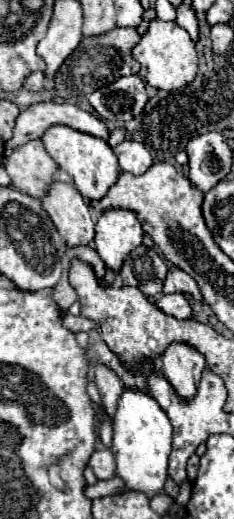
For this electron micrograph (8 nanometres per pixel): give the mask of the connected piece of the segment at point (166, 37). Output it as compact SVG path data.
M160 18L150 22L148 32L142 36L142 40L134 46L132 56L140 62L140 76L146 80L148 86L164 90L164 92L174 92L186 88L194 78L196 78L196 48L188 32L180 28L176 22L164 22Z

